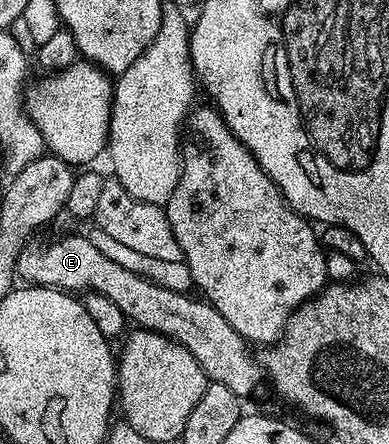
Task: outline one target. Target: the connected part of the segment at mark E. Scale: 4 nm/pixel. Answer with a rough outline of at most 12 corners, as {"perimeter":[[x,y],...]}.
{"perimeter":[[87,235],[26,247],[32,286],[106,294],[209,381],[251,397],[263,367],[208,301],[106,258]]}

